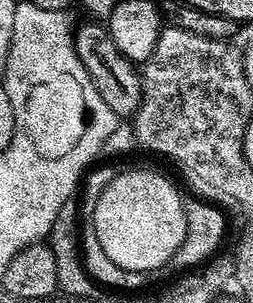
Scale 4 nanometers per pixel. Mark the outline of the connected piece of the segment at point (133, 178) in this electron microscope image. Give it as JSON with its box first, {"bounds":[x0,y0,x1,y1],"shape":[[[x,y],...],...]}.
{"bounds":[94,169,186,274],"shape":[[[152,169],[123,170],[122,175],[110,179],[110,187],[102,191],[100,201],[94,207],[94,231],[102,243],[102,251],[118,263],[118,267],[128,269],[132,273],[151,274],[151,269],[160,269],[175,258],[178,247],[182,247],[182,239],[186,239],[186,215],[182,208],[182,196],[172,186],[168,177],[156,177]]]}

